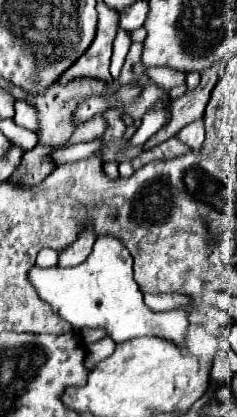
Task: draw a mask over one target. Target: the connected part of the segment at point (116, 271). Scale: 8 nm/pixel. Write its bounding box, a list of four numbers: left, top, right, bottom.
[29,236,187,346]

